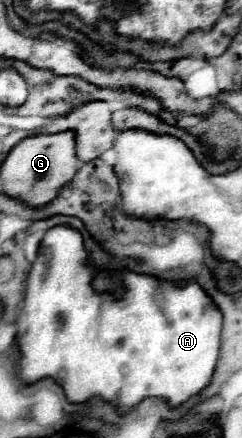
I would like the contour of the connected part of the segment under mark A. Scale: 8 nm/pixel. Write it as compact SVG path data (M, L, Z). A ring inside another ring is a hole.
M59 224L45 232L37 260L31 264L25 282L25 306L17 324L17 340L21 348L21 378L31 384L45 376L55 378L71 402L85 402L91 396L101 396L121 410L129 410L147 396L165 398L171 406L179 406L187 398L199 394L213 376L219 356L219 334L223 314L207 296L203 286L189 278L183 284L161 280L149 274L121 270L125 284L121 298L99 294L91 282L99 268L89 262L89 252L83 244L83 234L71 226Z

